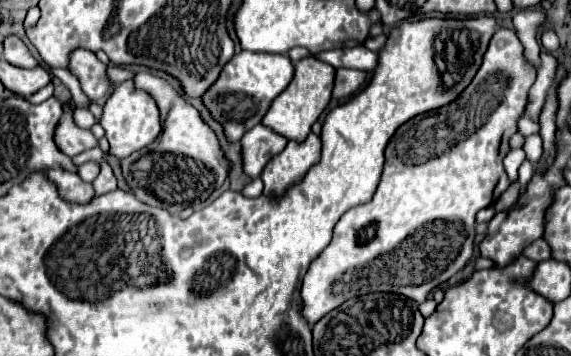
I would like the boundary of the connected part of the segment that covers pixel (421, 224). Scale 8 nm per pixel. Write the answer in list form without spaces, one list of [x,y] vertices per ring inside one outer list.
[[[498,29],[490,41],[490,47],[484,55],[484,61],[482,61],[482,67],[478,69],[476,77],[472,79],[472,83],[462,91],[462,95],[458,99],[454,99],[452,103],[448,103],[446,107],[438,109],[438,111],[430,111],[430,113],[424,113],[424,115],[418,115],[410,121],[406,121],[404,125],[400,125],[396,129],[396,137],[392,137],[388,141],[388,147],[386,147],[386,163],[384,163],[384,173],[382,173],[382,181],[378,185],[378,191],[376,195],[372,197],[372,201],[364,203],[364,205],[358,205],[354,209],[350,209],[346,215],[342,215],[342,219],[338,221],[338,225],[334,227],[334,237],[328,245],[328,249],[324,249],[310,265],[308,273],[304,275],[302,279],[302,287],[300,287],[300,307],[302,307],[302,315],[304,319],[308,321],[308,325],[312,327],[316,321],[320,321],[330,309],[336,309],[340,307],[344,301],[348,299],[354,299],[354,297],[360,297],[360,295],[366,295],[366,293],[374,293],[374,291],[396,291],[400,295],[406,295],[418,303],[424,303],[428,293],[438,287],[440,283],[448,281],[456,271],[460,271],[468,259],[472,257],[472,245],[474,245],[474,227],[476,227],[476,213],[484,207],[490,207],[494,203],[494,187],[500,179],[500,175],[504,173],[504,167],[502,167],[502,159],[504,155],[510,151],[508,149],[508,137],[512,133],[516,133],[516,121],[520,117],[520,113],[524,111],[526,107],[526,101],[528,101],[528,89],[532,87],[536,79],[536,73],[526,67],[524,63],[524,49],[522,49],[522,43],[516,35],[514,29]]]

